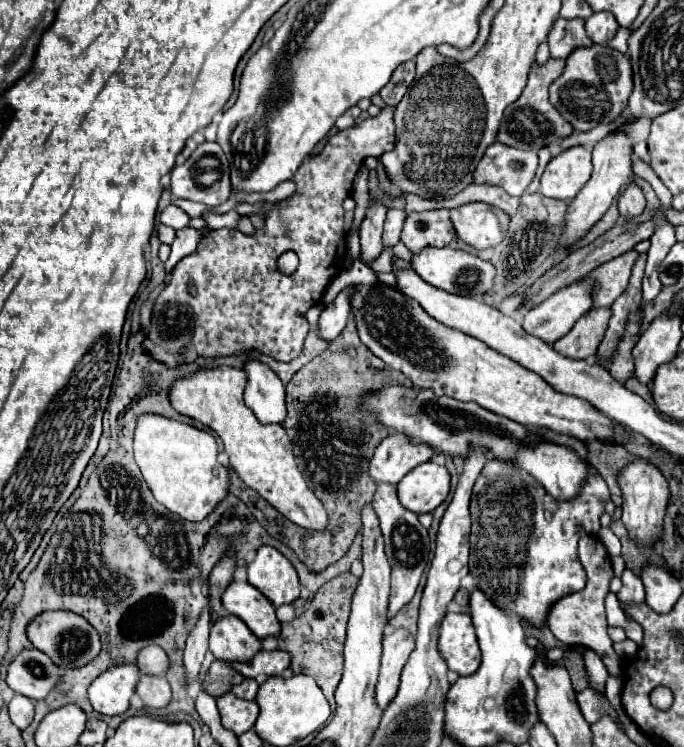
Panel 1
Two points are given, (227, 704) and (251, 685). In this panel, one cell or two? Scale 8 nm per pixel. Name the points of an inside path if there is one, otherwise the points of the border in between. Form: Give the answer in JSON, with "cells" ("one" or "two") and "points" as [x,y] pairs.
{"cells":"two","points":[[231,692],[234,693],[236,697],[240,697],[240,699],[245,699],[248,701],[255,700]]}

